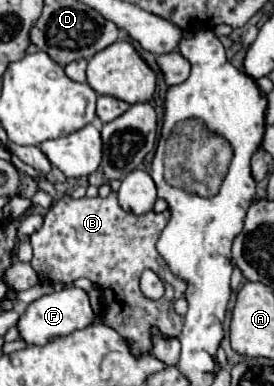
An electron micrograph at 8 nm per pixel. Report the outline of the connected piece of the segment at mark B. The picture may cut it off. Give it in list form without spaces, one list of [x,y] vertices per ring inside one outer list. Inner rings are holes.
[[[113,191],[109,197],[83,197],[83,199],[71,199],[69,195],[63,195],[55,207],[51,207],[47,211],[47,215],[43,217],[43,227],[39,231],[35,231],[29,241],[33,247],[33,259],[31,265],[37,271],[39,279],[45,283],[55,283],[55,281],[63,281],[63,283],[73,283],[79,277],[87,277],[91,279],[103,297],[103,305],[105,305],[105,317],[103,323],[111,325],[123,339],[127,339],[131,343],[133,353],[143,353],[143,351],[151,351],[151,325],[159,327],[159,331],[163,333],[163,337],[177,337],[183,329],[183,317],[175,313],[173,303],[177,297],[177,287],[183,285],[175,285],[177,279],[167,263],[157,255],[155,243],[161,235],[161,231],[165,229],[167,221],[171,217],[171,211],[163,211],[163,213],[145,213],[141,217],[133,215],[133,213],[125,213],[119,203],[117,203],[117,193]],[[143,269],[153,269],[165,283],[165,295],[159,301],[151,301],[145,295],[141,295],[139,289],[139,277],[143,273]]]

